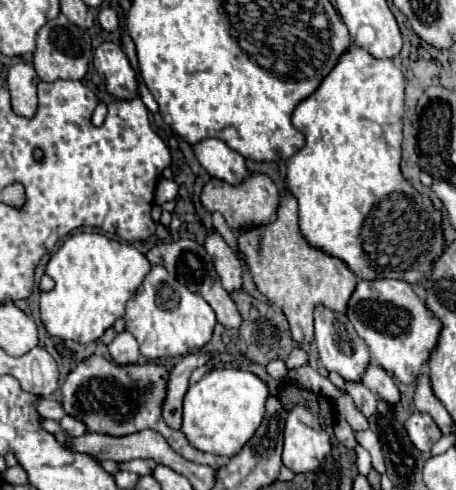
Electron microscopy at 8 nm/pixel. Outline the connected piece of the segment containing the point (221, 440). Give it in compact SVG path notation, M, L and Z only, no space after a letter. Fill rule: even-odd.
M235 367L213 369L187 389L183 399L181 431L193 447L207 453L231 457L253 437L261 425L265 415L265 401L269 397L269 385L255 373Z

